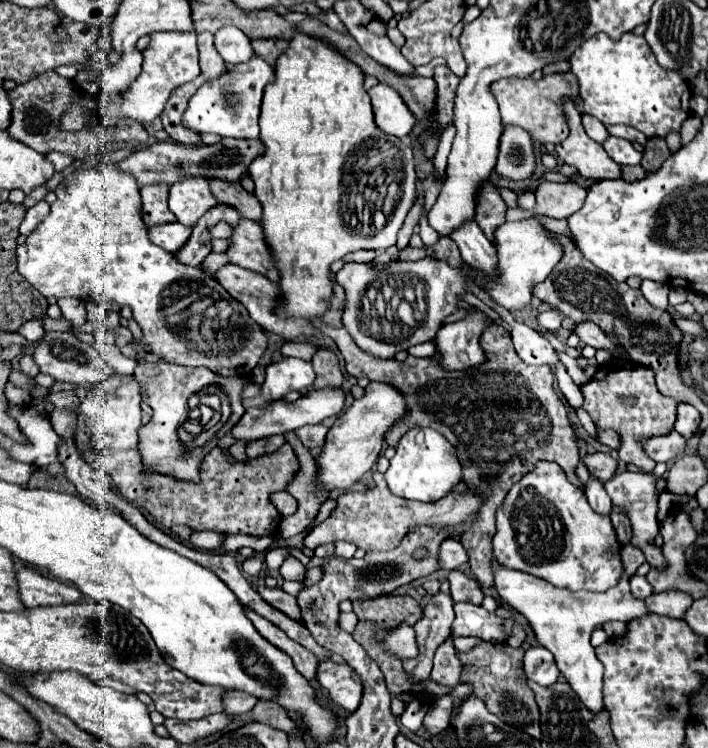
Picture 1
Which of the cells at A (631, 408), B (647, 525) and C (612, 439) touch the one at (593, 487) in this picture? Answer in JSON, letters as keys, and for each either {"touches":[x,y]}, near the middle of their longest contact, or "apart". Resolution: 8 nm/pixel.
{"A":"apart","B":{"touches":[607,494]},"C":"apart"}

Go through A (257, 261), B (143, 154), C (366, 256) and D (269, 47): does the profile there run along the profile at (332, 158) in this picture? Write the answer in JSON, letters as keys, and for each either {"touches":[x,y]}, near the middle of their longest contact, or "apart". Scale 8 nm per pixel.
{"A":{"touches":[271,252]},"B":{"touches":[259,156]},"C":{"touches":[358,250]},"D":{"touches":[281,54]}}

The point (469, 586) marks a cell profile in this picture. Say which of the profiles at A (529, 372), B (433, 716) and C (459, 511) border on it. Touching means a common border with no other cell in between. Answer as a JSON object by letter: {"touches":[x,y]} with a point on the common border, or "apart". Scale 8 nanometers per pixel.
{"A":{"touches":[479,583]},"B":"apart","C":"apart"}

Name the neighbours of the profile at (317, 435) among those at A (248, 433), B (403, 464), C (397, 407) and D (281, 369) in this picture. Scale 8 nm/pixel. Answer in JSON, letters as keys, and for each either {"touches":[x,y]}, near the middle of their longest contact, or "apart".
{"A":{"touches":[308,424]},"B":"apart","C":{"touches":[324,442]},"D":"apart"}

